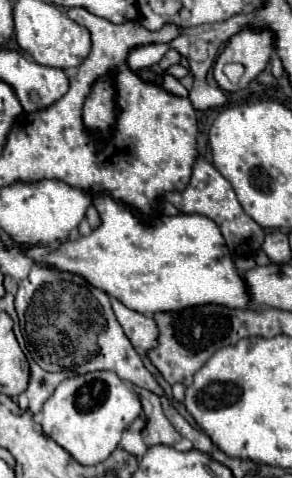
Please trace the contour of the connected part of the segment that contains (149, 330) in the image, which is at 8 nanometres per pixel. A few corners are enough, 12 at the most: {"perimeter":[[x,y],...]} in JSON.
{"perimeter":[[110,298],[132,346],[150,350],[158,328],[150,316]]}

